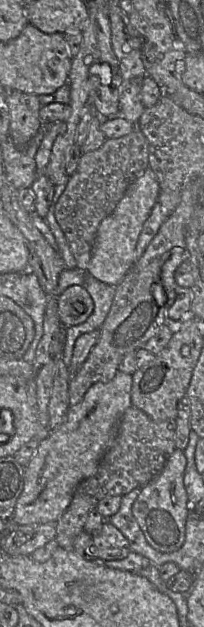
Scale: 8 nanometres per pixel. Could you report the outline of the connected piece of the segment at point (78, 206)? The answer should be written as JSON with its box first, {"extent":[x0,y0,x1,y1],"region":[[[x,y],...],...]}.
{"extent":[55,129,148,269],"region":[[[139,129],[120,138],[106,139],[99,149],[83,153],[55,207],[57,221],[69,242],[77,268],[88,269],[100,223],[112,214],[131,183],[148,167],[148,142]]]}

